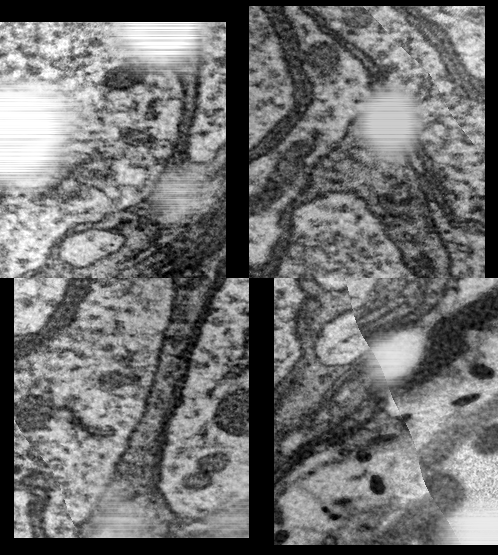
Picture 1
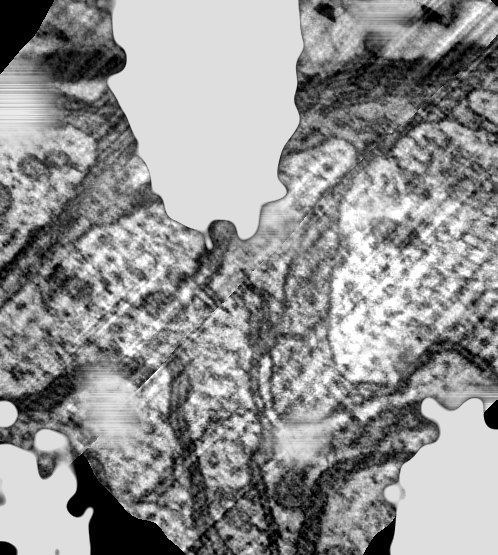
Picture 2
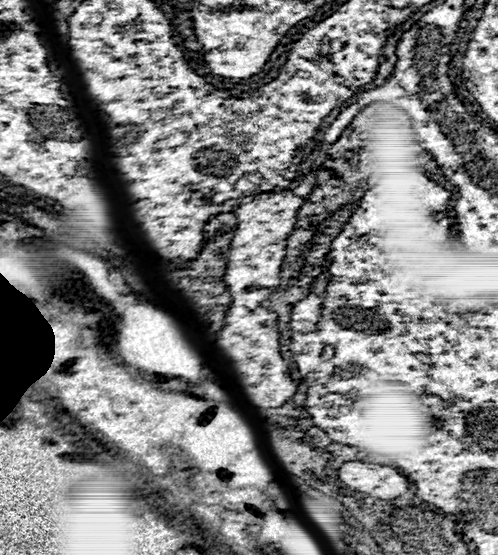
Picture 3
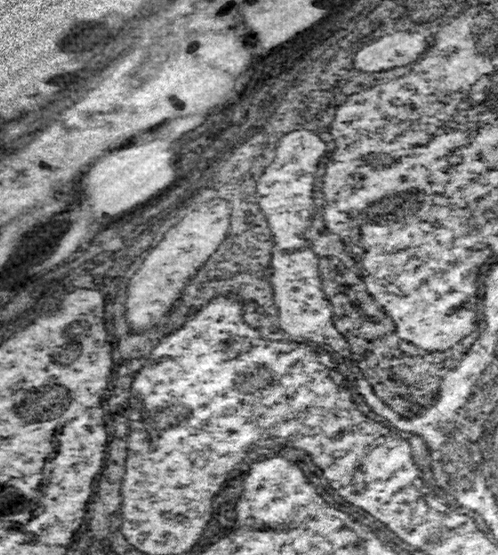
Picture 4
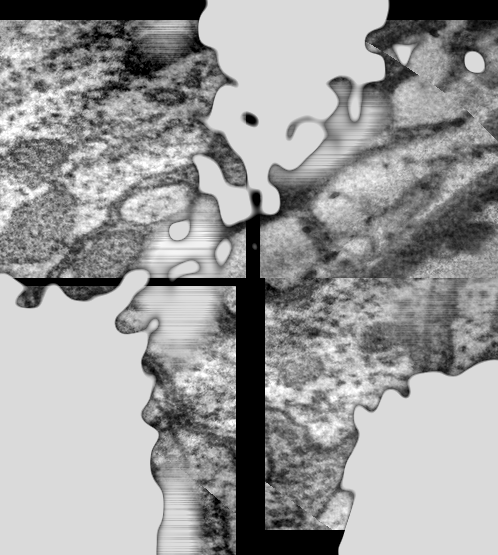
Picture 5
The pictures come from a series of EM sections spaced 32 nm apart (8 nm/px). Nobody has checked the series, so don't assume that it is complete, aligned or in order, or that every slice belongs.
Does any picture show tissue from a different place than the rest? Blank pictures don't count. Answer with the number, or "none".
none

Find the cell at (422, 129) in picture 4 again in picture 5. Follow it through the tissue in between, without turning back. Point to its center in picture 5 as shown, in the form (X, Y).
(60, 158)

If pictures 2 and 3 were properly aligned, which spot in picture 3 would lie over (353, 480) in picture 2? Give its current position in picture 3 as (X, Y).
(476, 84)

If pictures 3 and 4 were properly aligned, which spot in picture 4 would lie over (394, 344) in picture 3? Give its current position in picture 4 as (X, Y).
(421, 184)

